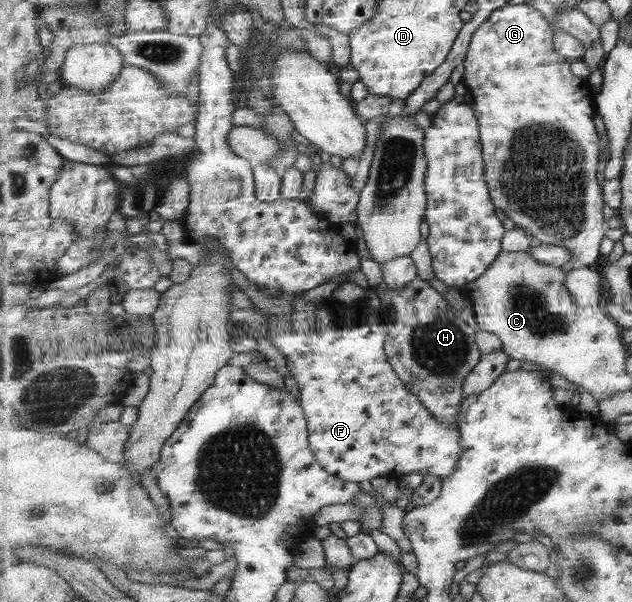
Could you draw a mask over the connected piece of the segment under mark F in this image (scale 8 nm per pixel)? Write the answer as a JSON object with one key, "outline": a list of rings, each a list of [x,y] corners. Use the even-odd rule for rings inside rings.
{"outline":[[[286,299],[286,302],[294,308],[294,313],[290,315],[271,315],[268,314],[270,322],[266,327],[267,339],[280,352],[283,353],[287,361],[287,369],[297,382],[300,403],[305,409],[307,417],[307,424],[309,425],[309,441],[311,449],[317,461],[326,469],[327,473],[336,475],[339,479],[346,482],[360,483],[362,481],[372,481],[376,477],[390,478],[399,480],[404,475],[410,473],[433,474],[440,479],[448,478],[457,471],[463,450],[462,450],[462,435],[458,423],[446,424],[438,420],[432,412],[422,404],[421,398],[414,394],[413,391],[406,385],[405,381],[396,373],[393,365],[390,363],[389,357],[386,353],[386,340],[390,329],[383,322],[378,322],[373,325],[366,325],[366,323],[358,324],[360,318],[358,317],[358,309],[351,308],[348,304],[343,304],[336,299],[331,299],[322,303],[309,302],[304,299]]]}

